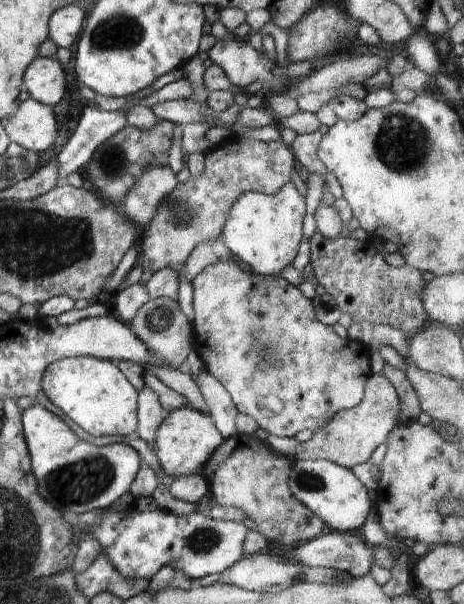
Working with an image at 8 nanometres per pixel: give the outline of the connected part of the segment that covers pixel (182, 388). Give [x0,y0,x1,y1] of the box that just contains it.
[141,365,210,415]

